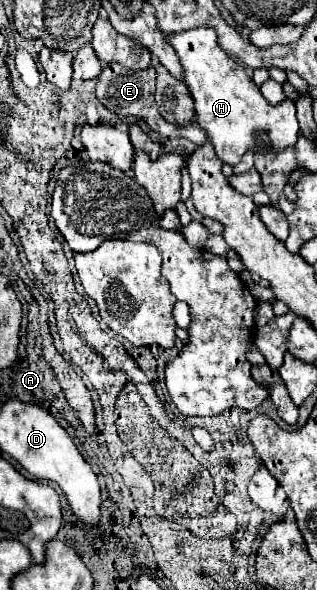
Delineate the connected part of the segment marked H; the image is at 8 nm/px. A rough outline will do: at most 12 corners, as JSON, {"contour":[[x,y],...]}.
{"contour":[[213,29],[169,35],[195,121],[233,167],[295,147],[293,101],[269,105]]}

